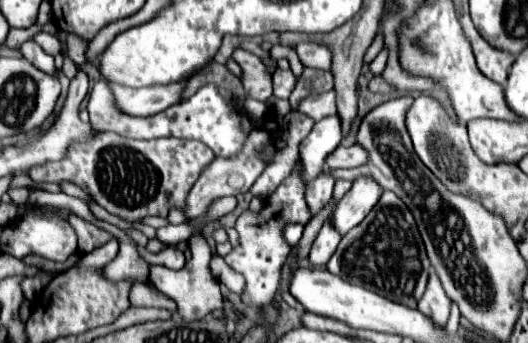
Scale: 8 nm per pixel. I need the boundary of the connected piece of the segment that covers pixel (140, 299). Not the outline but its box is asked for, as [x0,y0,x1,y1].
[130,284,178,316]

